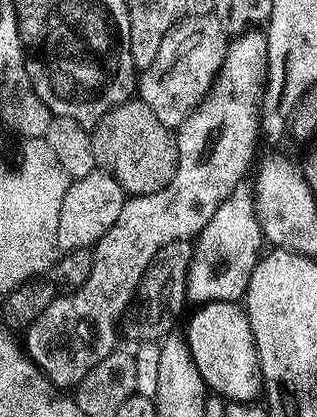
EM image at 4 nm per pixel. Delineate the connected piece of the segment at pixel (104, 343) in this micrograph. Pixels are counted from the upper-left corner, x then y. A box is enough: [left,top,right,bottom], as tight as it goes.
[25,31,266,386]

